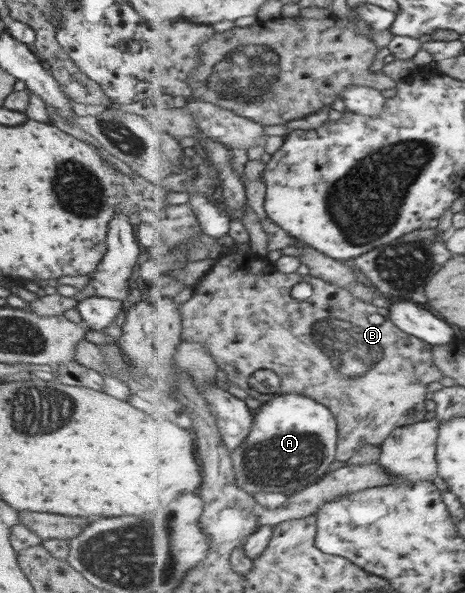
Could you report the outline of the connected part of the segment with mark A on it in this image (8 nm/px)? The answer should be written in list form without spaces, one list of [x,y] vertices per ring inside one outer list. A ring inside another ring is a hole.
[[[276,394],[269,397],[269,402],[254,410],[255,420],[247,442],[235,450],[231,450],[231,458],[235,466],[236,485],[247,493],[281,492],[291,496],[295,490],[303,490],[317,484],[335,462],[337,442],[340,442],[340,429],[337,428],[336,416],[313,397],[300,394]]]

